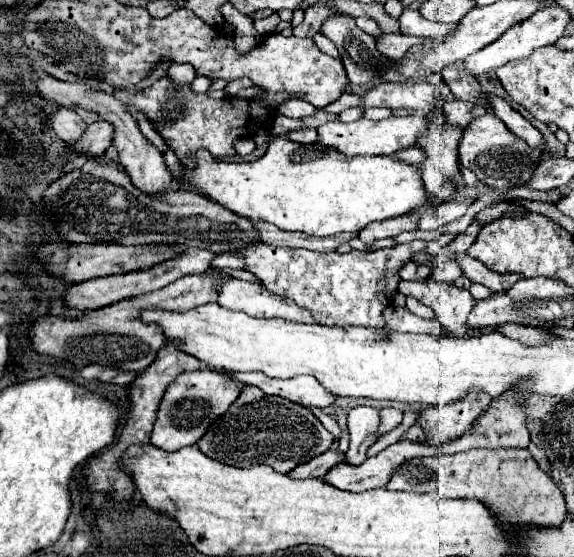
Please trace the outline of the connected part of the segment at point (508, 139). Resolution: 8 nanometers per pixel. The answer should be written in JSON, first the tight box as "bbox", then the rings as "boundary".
{"bbox":[458,114,542,190],"boundary":[[[494,114],[478,116],[464,128],[464,136],[460,140],[458,152],[464,168],[472,170],[480,182],[500,190],[526,184],[532,178],[532,168],[542,158],[540,152],[536,152],[534,148],[528,148],[528,144],[524,144],[524,140],[514,136],[504,126],[504,122]]]}

